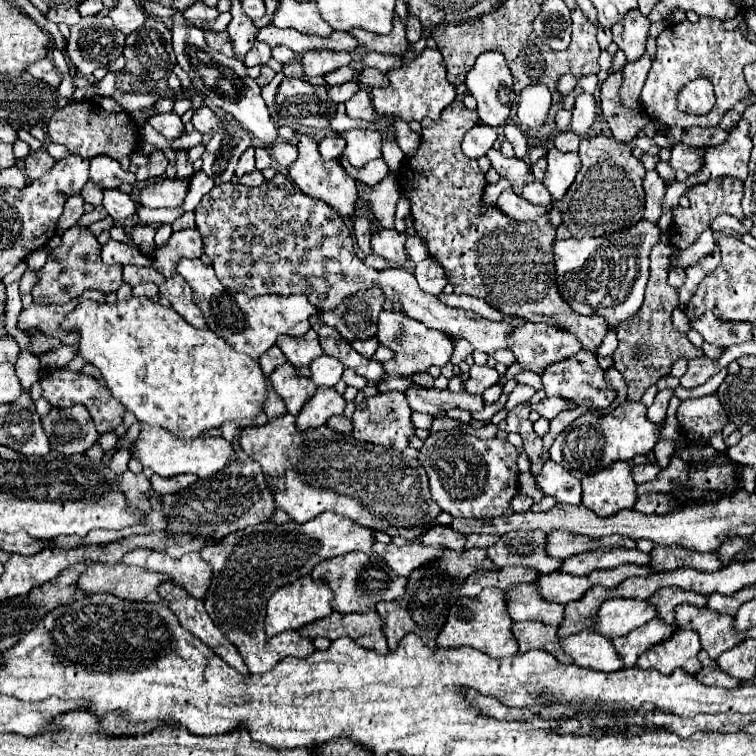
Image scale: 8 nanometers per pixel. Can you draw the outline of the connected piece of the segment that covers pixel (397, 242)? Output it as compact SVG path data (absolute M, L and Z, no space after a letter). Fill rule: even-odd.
M381 228L381 230L377 230L373 234L371 248L373 248L375 254L383 256L389 264L401 266L407 260L405 240L407 240L407 232L397 232L397 230Z

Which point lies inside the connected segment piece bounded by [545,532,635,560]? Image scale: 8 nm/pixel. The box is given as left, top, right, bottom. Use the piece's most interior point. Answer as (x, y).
(559, 545)

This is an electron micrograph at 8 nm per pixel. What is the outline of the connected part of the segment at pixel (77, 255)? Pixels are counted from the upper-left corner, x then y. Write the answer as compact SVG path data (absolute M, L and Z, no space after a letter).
M71 226L61 238L61 246L49 252L45 266L37 272L37 284L31 290L37 304L65 304L89 288L113 292L123 284L121 266L109 266L101 260L101 244L87 226Z

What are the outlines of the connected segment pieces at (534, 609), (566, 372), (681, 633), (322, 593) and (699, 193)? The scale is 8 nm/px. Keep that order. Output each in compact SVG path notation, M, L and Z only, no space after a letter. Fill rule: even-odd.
M513 584L505 590L505 602L507 610L513 622L521 620L533 620L543 624L557 626L563 618L563 606L545 602L539 596L539 590L535 584Z
M579 350L575 356L551 364L549 368L545 368L541 378L543 378L545 392L549 396L563 396L565 400L575 400L579 406L607 408L615 400L615 390L611 386L607 386L603 380L603 368L597 364L595 354L591 354L587 350ZM593 366L597 366L597 370Z
M675 628L669 638L659 644L647 648L639 660L639 668L655 668L661 674L671 674L673 670L681 668L689 674L699 672L701 662L697 660L697 652L701 650L699 634L693 630Z
M307 576L303 580L295 580L293 584L289 584L285 588L279 588L267 602L267 620L265 620L267 636L275 636L283 630L297 630L305 624L311 624L315 620L329 616L333 612L333 608L331 608L333 596L335 594L329 588L329 584L325 584L323 580L313 580L311 576Z
M723 178L719 182L707 182L703 186L695 186L687 192L689 198L689 208L679 208L675 206L673 210L673 228L679 234L679 240L671 240L675 248L687 248L695 238L699 238L701 232L705 232L711 222L719 214L731 214L739 220L743 220L743 210L741 210L741 198L743 198L743 182L737 178Z

